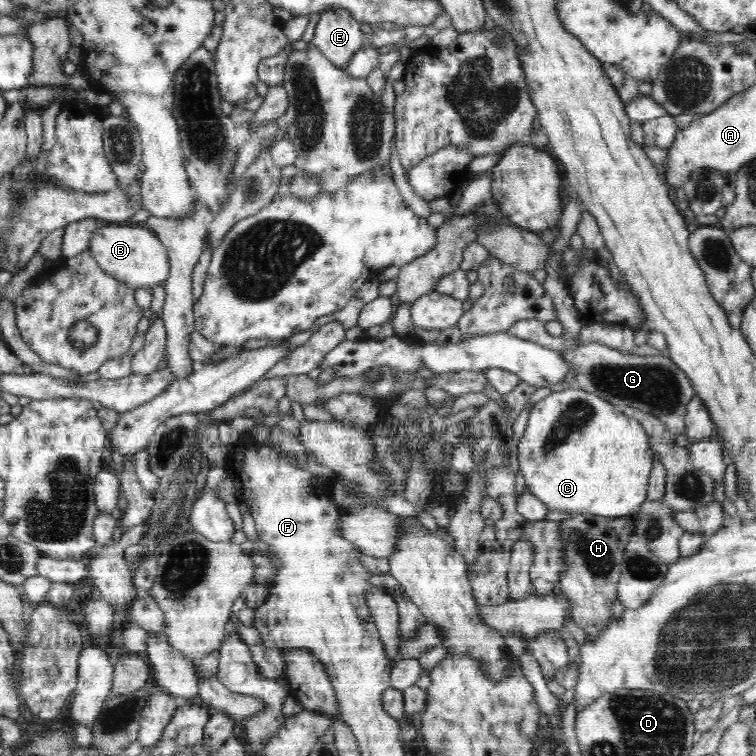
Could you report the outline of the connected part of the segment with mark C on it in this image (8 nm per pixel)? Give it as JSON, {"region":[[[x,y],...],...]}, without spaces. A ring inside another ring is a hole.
{"region":[[[571,386],[570,388],[566,388],[566,390],[553,392],[550,396],[542,398],[540,402],[532,406],[528,425],[526,426],[526,430],[524,430],[524,436],[519,439],[519,444],[517,445],[518,464],[526,481],[526,491],[536,496],[550,510],[565,511],[572,514],[589,513],[596,516],[608,516],[608,518],[634,516],[638,507],[647,500],[649,474],[652,470],[652,461],[654,460],[654,455],[648,441],[645,429],[636,420],[629,418],[618,408],[615,408],[614,405],[610,404],[610,402],[599,398],[598,395]]]}

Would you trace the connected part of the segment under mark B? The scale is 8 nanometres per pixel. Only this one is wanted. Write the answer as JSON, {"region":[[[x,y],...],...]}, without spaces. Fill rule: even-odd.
{"region":[[[103,223],[92,232],[87,250],[92,253],[96,264],[100,265],[106,274],[135,289],[153,288],[163,284],[170,272],[168,251],[164,244],[152,229],[143,228],[135,223],[126,226]]]}

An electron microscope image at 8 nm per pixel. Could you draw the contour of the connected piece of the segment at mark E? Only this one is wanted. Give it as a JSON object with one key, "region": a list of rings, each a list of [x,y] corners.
{"region":[[[342,8],[322,12],[311,42],[342,71],[352,55],[365,46],[362,24]]]}

